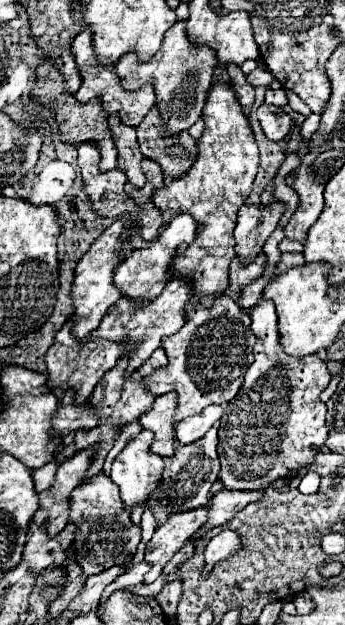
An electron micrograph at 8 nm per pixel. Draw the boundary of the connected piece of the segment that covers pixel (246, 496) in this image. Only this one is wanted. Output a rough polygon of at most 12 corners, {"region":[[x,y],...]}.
{"region":[[220,490],[208,502],[208,520],[190,538],[196,546],[216,526],[226,524],[264,490]]}

